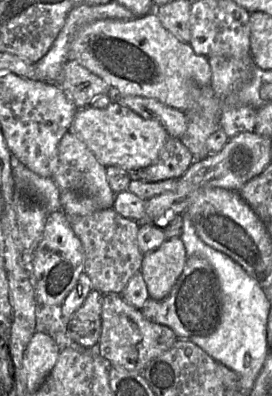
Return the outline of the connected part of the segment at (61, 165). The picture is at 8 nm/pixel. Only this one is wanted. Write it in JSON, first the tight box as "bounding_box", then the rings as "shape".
{"bounding_box":[51,132,115,210],"shape":[[[66,132],[59,141],[58,165],[51,178],[61,191],[76,191],[90,197],[100,210],[113,208],[115,193],[109,187],[106,167],[97,161],[86,144],[72,132]]]}

